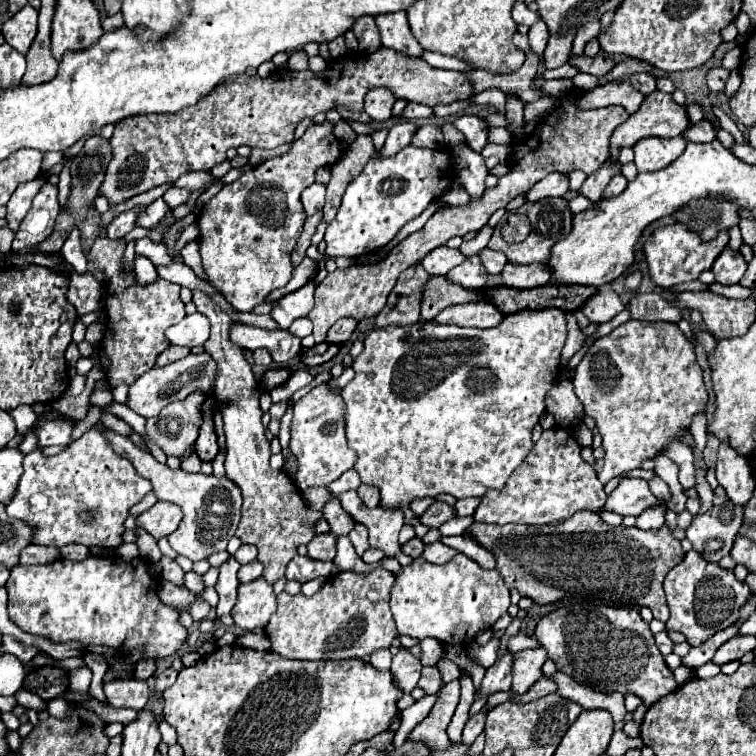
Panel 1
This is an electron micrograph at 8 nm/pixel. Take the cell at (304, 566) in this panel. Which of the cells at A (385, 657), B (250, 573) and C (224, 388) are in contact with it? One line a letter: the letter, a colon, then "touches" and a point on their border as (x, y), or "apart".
A: apart
B: apart
C: touches (288, 563)

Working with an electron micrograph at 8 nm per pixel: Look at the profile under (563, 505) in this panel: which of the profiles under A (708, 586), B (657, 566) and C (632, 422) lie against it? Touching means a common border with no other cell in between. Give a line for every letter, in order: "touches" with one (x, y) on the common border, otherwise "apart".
A: apart
B: touches (533, 524)
C: touches (599, 479)

